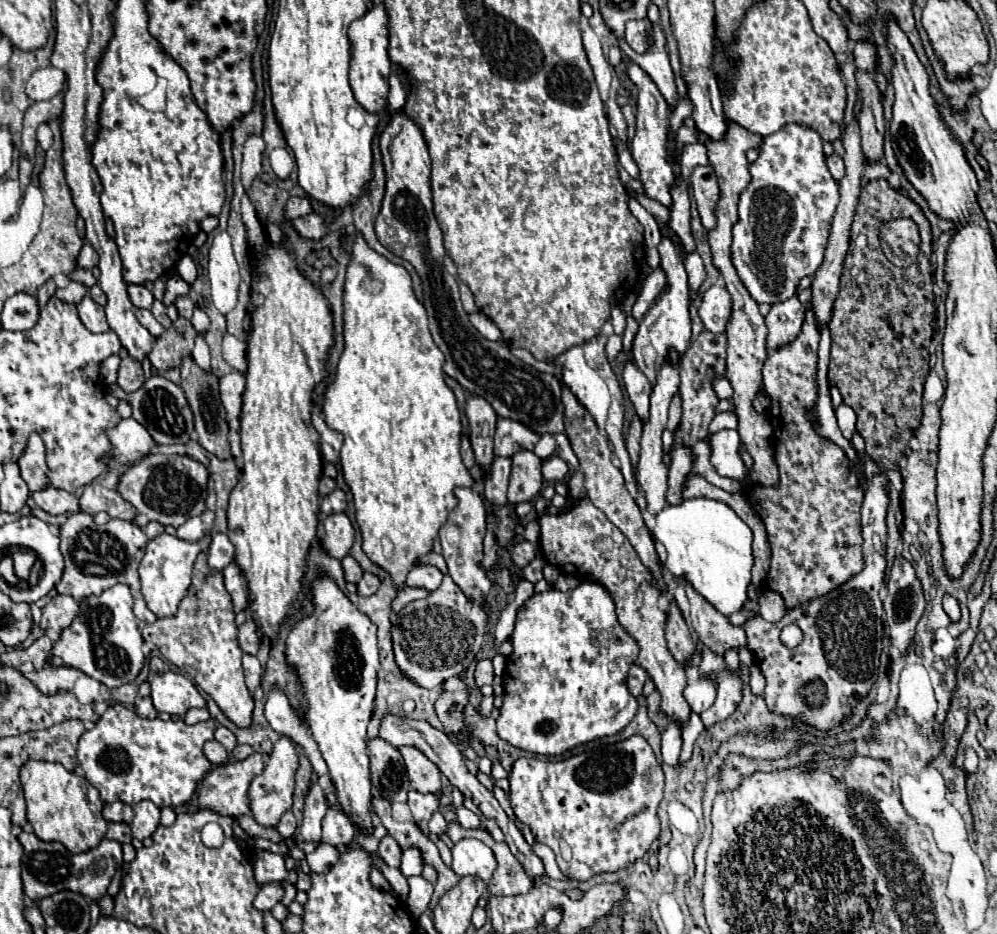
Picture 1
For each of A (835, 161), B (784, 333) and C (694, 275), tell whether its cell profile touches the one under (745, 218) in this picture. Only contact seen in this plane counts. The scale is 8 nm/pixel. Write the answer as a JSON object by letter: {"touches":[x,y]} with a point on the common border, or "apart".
{"A":{"touches":[830,170]},"B":{"touches":[783,300]},"C":"apart"}

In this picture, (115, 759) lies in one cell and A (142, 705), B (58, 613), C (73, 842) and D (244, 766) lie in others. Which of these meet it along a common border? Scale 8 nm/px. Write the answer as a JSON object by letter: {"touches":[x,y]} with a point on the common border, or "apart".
{"A":{"touches":[142,717]},"B":"apart","C":{"touches":[94,787]},"D":{"touches":[201,781]}}

